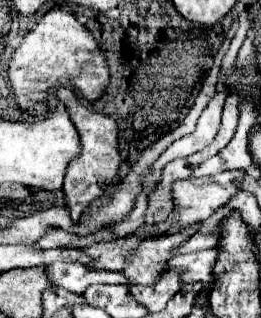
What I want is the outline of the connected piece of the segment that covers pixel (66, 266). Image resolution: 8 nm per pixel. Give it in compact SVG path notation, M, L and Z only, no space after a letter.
M57 261L53 265L49 265L49 279L55 281L55 285L65 287L73 293L85 293L85 289L89 285L95 283L109 283L109 285L127 285L129 281L125 279L125 275L117 273L117 271L91 271L93 267L85 267L81 263L71 263L71 261Z

